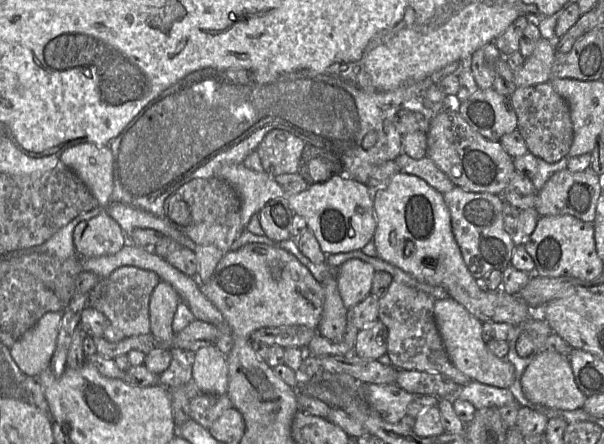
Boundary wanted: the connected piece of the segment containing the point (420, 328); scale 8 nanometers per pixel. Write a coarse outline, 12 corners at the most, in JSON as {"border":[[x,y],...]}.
{"border":[[393,280],[378,299],[398,370],[472,380],[450,360],[435,299]]}

